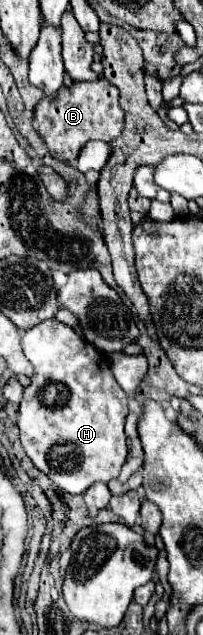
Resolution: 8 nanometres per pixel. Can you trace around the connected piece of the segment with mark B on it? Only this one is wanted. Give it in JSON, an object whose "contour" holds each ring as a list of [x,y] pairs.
{"contour":[[[98,78],[94,82],[74,82],[70,88],[62,88],[62,94],[58,94],[58,102],[46,102],[42,98],[34,108],[34,118],[38,122],[38,134],[48,146],[50,156],[60,162],[72,162],[86,142],[110,142],[122,132],[118,88],[106,82],[106,78]]]}

